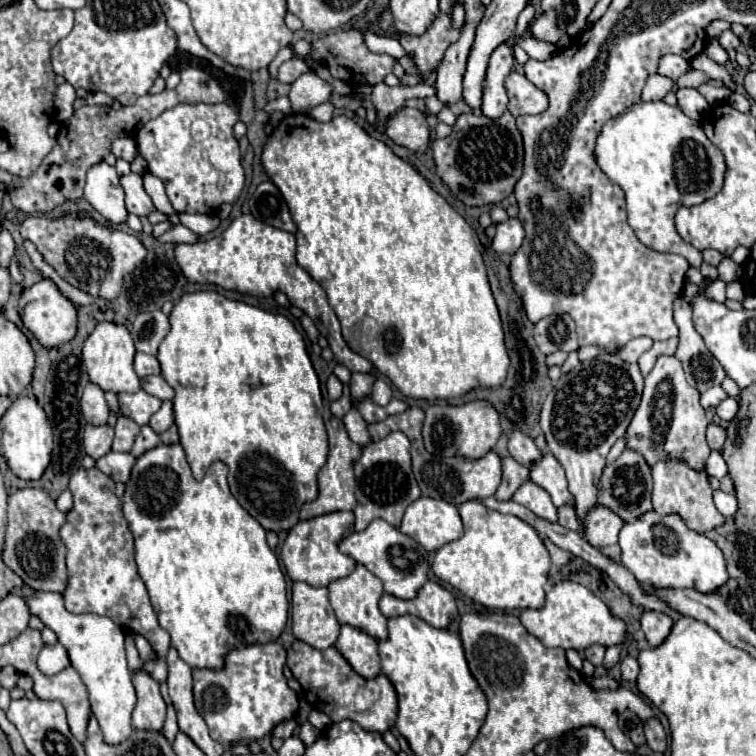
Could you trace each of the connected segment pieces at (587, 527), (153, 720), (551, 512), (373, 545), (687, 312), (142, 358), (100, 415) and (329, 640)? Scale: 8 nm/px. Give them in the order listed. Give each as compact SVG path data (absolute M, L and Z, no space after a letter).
M594 508L586 514L584 518L584 540L588 544L596 546L610 546L618 542L618 532L622 528L622 520L618 520L618 516L614 516L614 512L610 512L608 508Z
M138 672L132 676L134 690L138 696L136 708L132 712L132 724L136 730L162 730L166 718L166 704L158 690L158 684L146 676L146 672Z
M526 480L526 482L518 488L518 492L514 494L512 500L518 502L518 504L522 504L522 506L526 506L528 510L532 510L538 518L544 518L544 520L548 520L548 522L556 522L556 520L558 520L558 516L556 516L556 506L552 504L548 492L542 490L542 488L538 488L532 480Z
M374 520L366 530L354 532L340 542L340 552L352 556L358 564L366 566L374 576L384 582L384 590L396 598L412 600L418 590L428 580L428 552L410 536L402 534L398 528L390 526L384 520Z
M682 298L674 300L674 322L680 330L680 344L674 356L682 362L688 384L698 392L706 392L708 388L722 384L726 372L722 364L710 354L700 334L694 330L692 308Z
M138 352L136 358L134 358L134 370L140 378L144 378L144 376L150 376L150 374L160 374L160 364L158 364L156 356Z
M88 384L84 388L84 396L82 396L80 406L82 406L82 414L84 414L88 424L92 424L92 426L106 424L110 410L106 406L104 392L96 384Z
M294 582L292 632L298 640L318 650L326 650L336 644L340 624L330 606L326 588L314 588L306 582Z

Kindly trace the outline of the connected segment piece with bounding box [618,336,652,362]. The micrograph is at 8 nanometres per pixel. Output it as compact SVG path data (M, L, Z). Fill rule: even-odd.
M640 336L640 338L630 340L618 356L622 356L622 360L626 360L626 362L636 362L640 358L640 354L646 352L648 348L652 348L652 340L646 336Z

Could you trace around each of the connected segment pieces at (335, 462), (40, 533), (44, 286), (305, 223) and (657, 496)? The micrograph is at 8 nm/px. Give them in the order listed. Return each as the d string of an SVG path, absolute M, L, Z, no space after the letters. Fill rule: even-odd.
M330 418L326 422L326 430L328 430L328 442L330 442L330 454L328 460L324 464L324 468L318 474L318 498L304 504L302 512L300 512L300 520L310 520L322 514L330 514L330 512L338 512L338 510L354 510L356 508L356 496L354 496L354 462L358 460L358 456L362 454L362 448L358 444L354 444L342 424L340 418Z
M22 488L8 498L8 528L2 560L24 580L24 584L36 590L64 592L68 584L68 572L64 564L66 546L58 536L58 530L64 522L66 514L60 512L54 500L42 490Z
M42 278L32 288L22 292L20 298L20 316L24 326L38 338L38 342L46 348L54 348L70 342L76 336L76 306L58 290L58 286L50 278Z
M292 114L292 116L286 116L278 124L278 128L268 136L268 144L262 154L262 164L270 180L280 188L290 208L292 220L298 226L296 260L326 290L328 302L342 324L342 336L356 354L368 358L374 364L374 368L382 372L384 376L388 376L392 384L406 398L414 398L414 400L448 400L448 398L460 398L474 388L502 386L508 374L510 356L504 344L504 332L502 332L498 306L494 304L494 296L490 292L486 266L472 240L472 228L438 192L434 192L428 186L428 182L408 162L394 156L394 152L384 142L368 136L354 120L346 116L336 116L330 122L322 124L312 120L310 116Z
M676 460L672 462L658 462L652 468L652 476L654 476L654 492L652 492L652 504L654 510L660 516L668 516L668 514L678 514L684 524L698 532L704 534L720 524L724 524L724 516L716 510L714 500L712 500L712 488L708 484L706 472L694 472L692 468L686 468L684 464L678 464Z

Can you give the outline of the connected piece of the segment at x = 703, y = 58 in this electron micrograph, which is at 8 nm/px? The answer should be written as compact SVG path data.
M700 53L691 61L692 69L704 72L708 78L722 80L724 84L732 91L736 91L737 83L732 79L729 71L708 58L705 53Z

